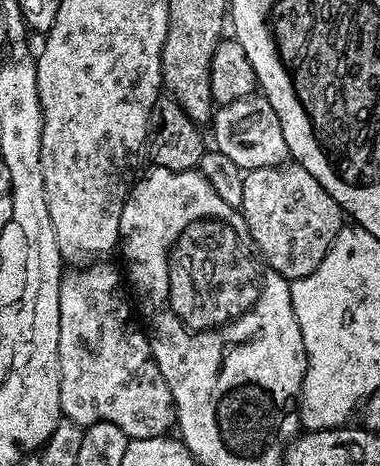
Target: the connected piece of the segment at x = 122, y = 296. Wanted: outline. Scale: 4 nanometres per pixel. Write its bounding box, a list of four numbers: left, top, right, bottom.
[58,262,176,440]

